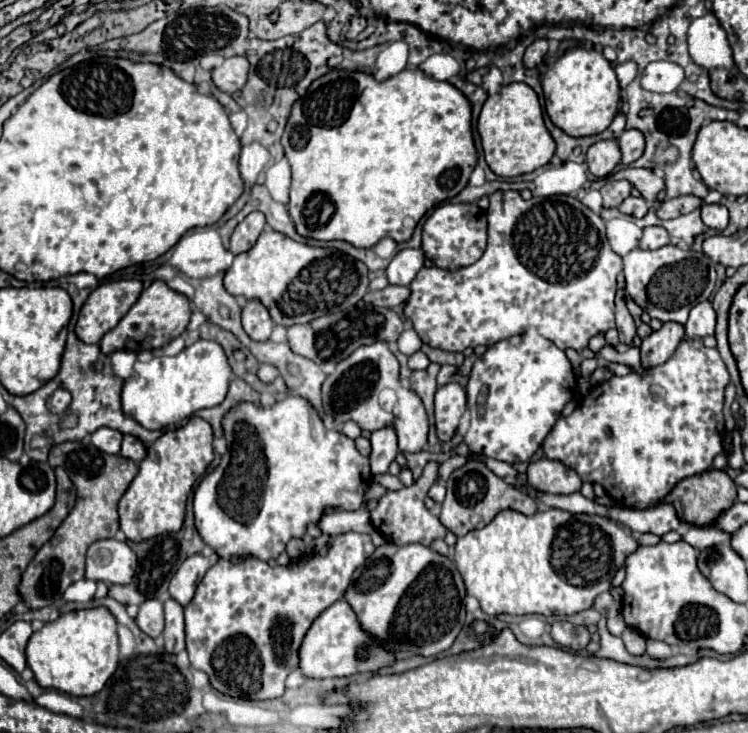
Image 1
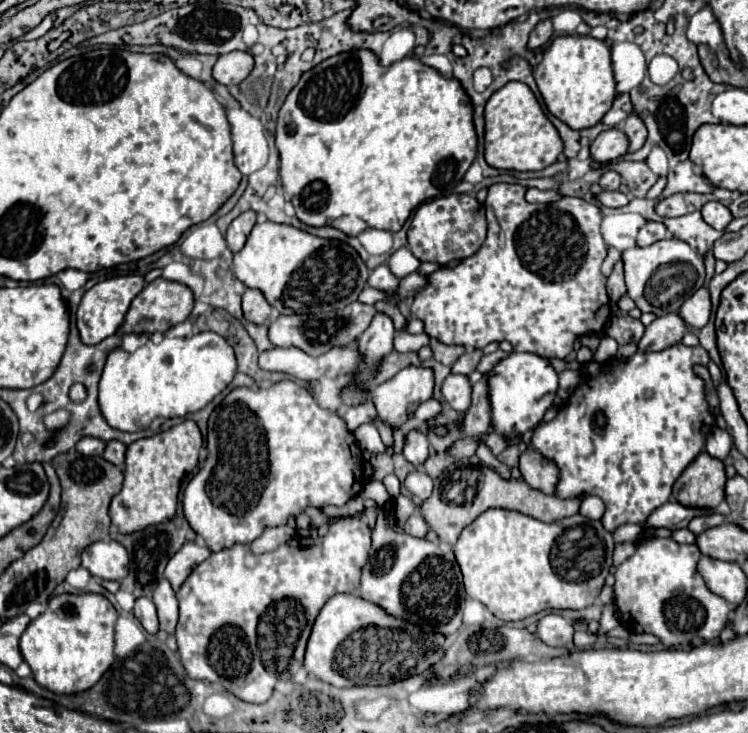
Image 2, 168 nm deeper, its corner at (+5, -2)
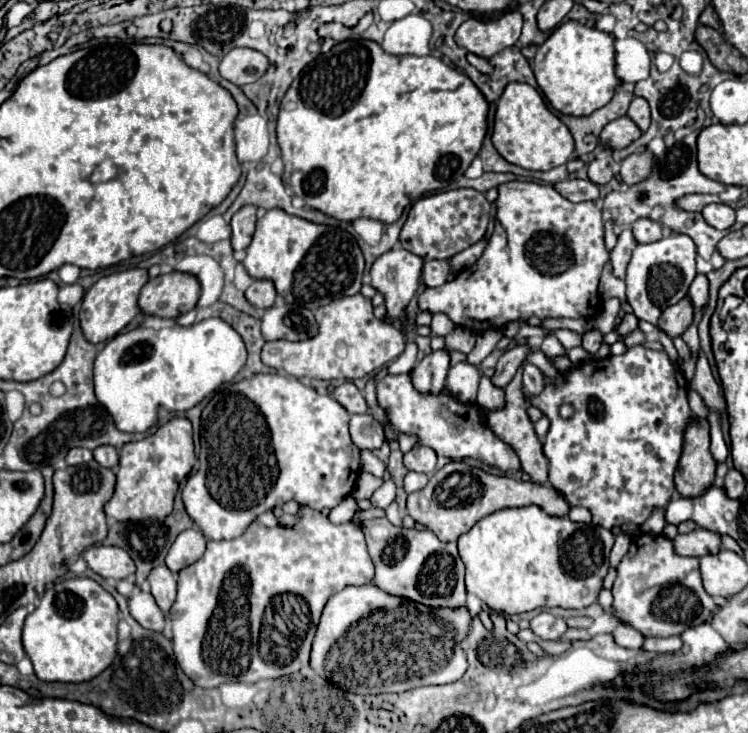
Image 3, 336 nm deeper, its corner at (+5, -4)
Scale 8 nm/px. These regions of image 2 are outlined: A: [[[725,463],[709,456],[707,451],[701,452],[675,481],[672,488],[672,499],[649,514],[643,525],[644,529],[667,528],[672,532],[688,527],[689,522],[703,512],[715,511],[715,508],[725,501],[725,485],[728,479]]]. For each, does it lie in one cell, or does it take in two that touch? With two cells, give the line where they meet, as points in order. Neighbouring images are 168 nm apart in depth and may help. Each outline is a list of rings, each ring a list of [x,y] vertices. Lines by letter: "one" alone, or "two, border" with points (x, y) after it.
A: two, border (671, 499), (678, 501), (682, 505), (699, 508), (703, 511)

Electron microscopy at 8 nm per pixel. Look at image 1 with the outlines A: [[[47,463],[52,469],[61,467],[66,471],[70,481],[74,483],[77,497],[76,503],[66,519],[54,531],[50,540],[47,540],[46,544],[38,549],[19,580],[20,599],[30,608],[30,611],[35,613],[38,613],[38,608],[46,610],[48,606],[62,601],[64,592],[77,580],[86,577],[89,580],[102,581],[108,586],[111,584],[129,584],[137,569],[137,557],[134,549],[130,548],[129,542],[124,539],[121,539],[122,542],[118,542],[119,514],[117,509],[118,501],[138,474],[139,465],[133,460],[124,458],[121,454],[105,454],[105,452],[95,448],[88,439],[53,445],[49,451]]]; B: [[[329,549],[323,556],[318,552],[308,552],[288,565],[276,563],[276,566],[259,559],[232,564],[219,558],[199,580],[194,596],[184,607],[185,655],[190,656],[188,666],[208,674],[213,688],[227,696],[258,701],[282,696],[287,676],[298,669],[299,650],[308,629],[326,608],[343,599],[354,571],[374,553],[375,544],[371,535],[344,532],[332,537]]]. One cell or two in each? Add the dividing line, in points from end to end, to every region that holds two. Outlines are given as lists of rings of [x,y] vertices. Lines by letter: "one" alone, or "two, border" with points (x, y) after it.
A: two, border (116, 537), (98, 539), (87, 548), (84, 556), (85, 576)
B: one

